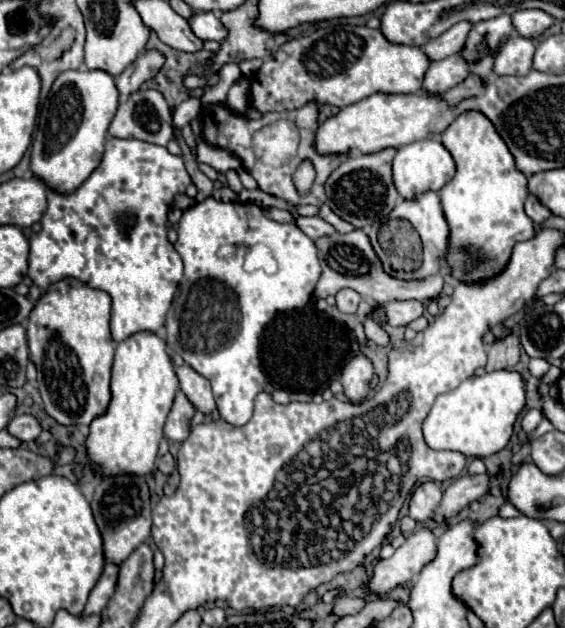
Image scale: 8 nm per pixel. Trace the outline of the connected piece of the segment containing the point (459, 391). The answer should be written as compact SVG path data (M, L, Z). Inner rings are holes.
M492 371L484 373L482 377L468 377L462 381L456 389L442 393L436 397L426 421L424 421L424 439L432 449L448 449L448 451L460 451L466 457L488 457L492 453L502 451L514 431L514 423L518 413L526 405L526 381L518 371Z

